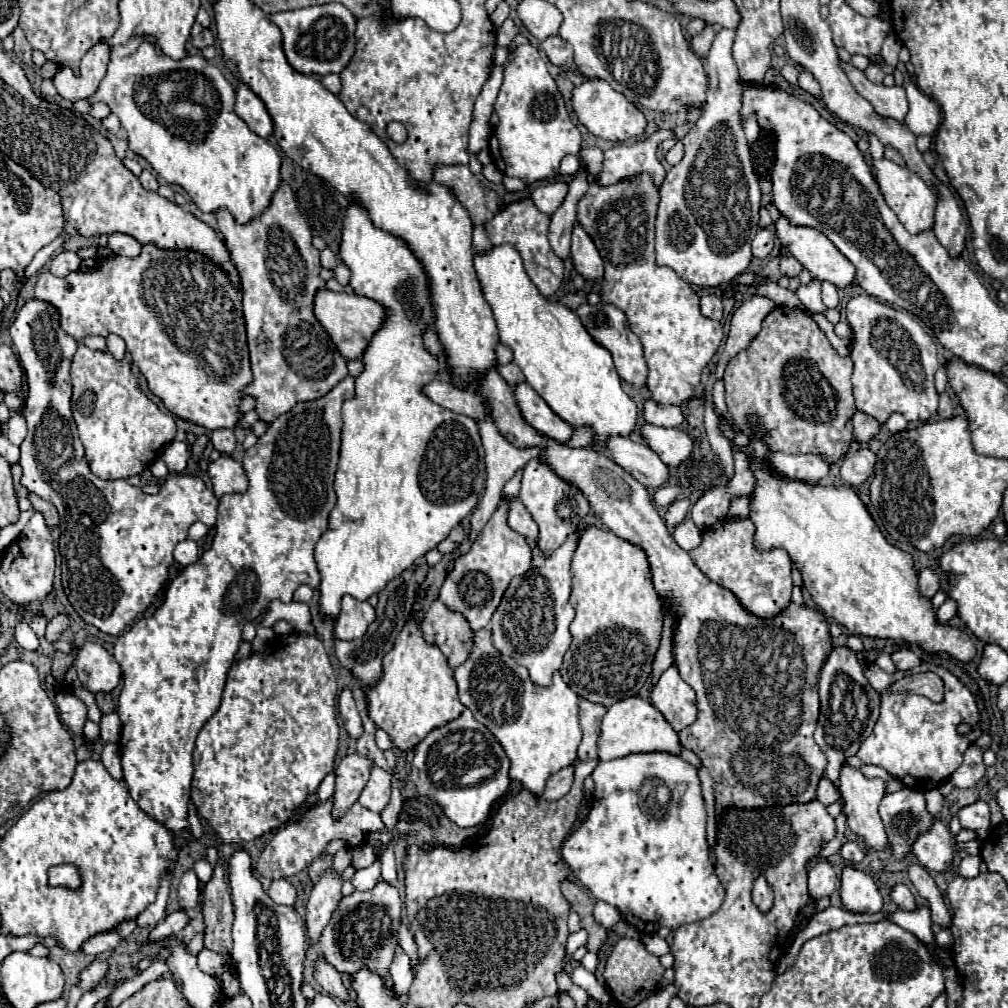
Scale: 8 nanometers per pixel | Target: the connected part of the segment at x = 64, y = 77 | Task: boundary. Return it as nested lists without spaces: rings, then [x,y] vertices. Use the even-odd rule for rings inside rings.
[[[106,42],[96,44],[86,52],[80,64],[80,76],[74,76],[70,68],[62,68],[54,76],[58,94],[70,102],[84,100],[96,92],[100,80],[106,76],[106,64],[110,60],[110,46]]]

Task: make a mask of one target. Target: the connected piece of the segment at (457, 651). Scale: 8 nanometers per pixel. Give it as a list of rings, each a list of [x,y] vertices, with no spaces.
[[[434,600],[426,610],[420,630],[428,644],[440,648],[452,668],[468,658],[472,648],[472,630],[460,614],[450,612],[440,600]]]

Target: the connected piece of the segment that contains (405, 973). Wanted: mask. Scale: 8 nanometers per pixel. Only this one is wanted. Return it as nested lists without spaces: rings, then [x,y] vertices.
[[[398,948],[398,956],[394,958],[392,966],[390,966],[390,974],[394,978],[394,988],[398,994],[408,994],[410,992],[410,984],[414,980],[414,974],[410,970],[410,960],[408,956],[402,952],[402,948]]]

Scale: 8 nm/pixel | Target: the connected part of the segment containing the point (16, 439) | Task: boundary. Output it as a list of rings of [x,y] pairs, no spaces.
[[[16,414],[10,418],[10,442],[20,446],[22,440],[26,438],[26,422],[22,414]]]

